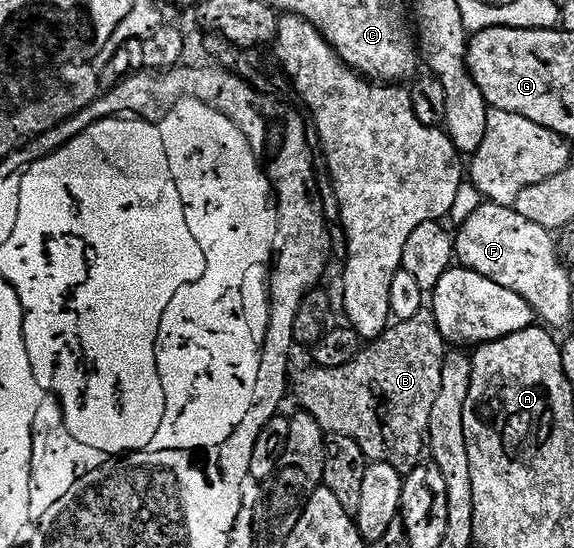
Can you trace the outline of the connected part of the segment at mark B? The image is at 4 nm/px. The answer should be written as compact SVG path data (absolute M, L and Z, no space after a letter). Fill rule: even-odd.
M417 318L410 321L398 322L393 326L387 328L386 332L378 337L377 340L373 341L369 346L363 347L361 353L357 359L351 361L350 364L346 364L343 368L321 368L321 367L311 367L311 372L306 372L298 380L298 385L293 385L292 392L298 395L298 405L297 407L301 411L307 412L319 423L322 427L324 433L329 434L331 437L336 436L347 436L355 440L360 446L360 450L364 450L367 461L370 462L380 462L380 463L390 463L392 466L401 470L410 470L415 466L421 465L422 460L427 453L430 452L430 427L432 426L432 408L436 406L436 400L438 395L442 390L442 379L444 378L444 368L446 366L446 361L442 359L442 345L446 342L443 337L438 340L438 335L441 334L437 325L433 319L427 318ZM378 380L382 380L382 428L378 428L378 420L374 420L374 406L375 406L375 393L378 392Z

